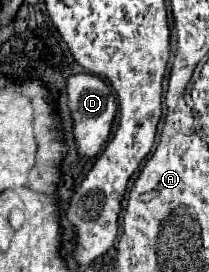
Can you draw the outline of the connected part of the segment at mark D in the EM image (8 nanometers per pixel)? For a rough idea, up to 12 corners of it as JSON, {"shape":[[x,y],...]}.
{"shape":[[66,77],[78,157],[106,143],[116,97],[100,77]]}

